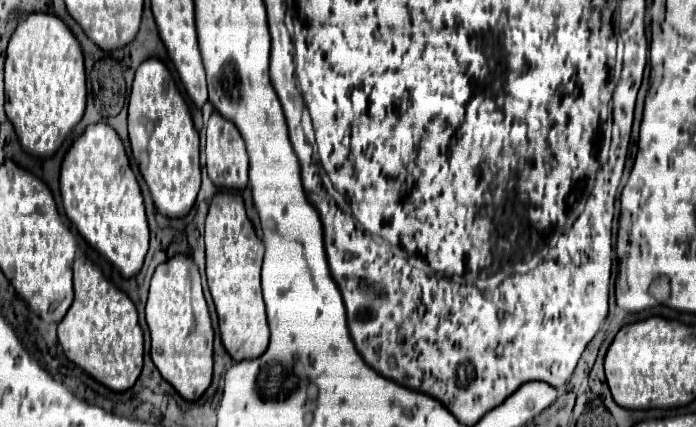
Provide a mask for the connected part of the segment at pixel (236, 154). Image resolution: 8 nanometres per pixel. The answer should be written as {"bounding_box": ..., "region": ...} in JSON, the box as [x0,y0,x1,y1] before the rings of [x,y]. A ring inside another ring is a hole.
{"bounding_box":[206,111,248,189],"region":[[[218,111],[212,113],[206,131],[206,169],[208,177],[216,187],[230,187],[230,189],[244,189],[248,185],[248,155],[244,147],[244,139],[236,125],[222,117]]]}

